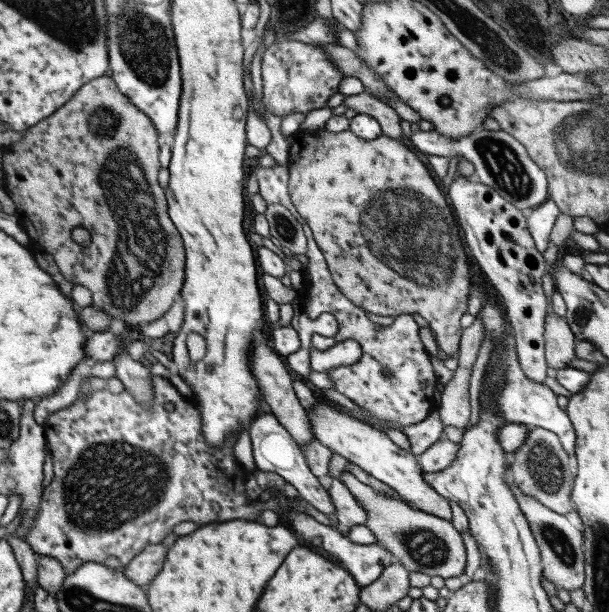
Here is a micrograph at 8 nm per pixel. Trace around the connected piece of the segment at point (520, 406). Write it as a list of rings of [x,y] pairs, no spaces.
[[[509,325],[509,337],[505,339],[505,345],[503,345],[503,353],[501,357],[507,361],[507,373],[505,373],[505,385],[501,387],[499,395],[497,395],[497,401],[499,401],[499,409],[503,411],[507,423],[515,423],[515,421],[521,421],[521,423],[527,423],[531,427],[543,427],[547,431],[553,431],[557,437],[559,437],[559,443],[561,447],[565,449],[565,453],[571,457],[571,463],[577,465],[575,461],[575,441],[577,441],[577,433],[573,429],[573,423],[571,419],[567,417],[567,413],[563,413],[555,399],[557,395],[543,383],[535,383],[531,379],[527,379],[519,367],[519,361],[515,359],[515,337],[513,337],[513,331],[511,331],[511,325]]]

